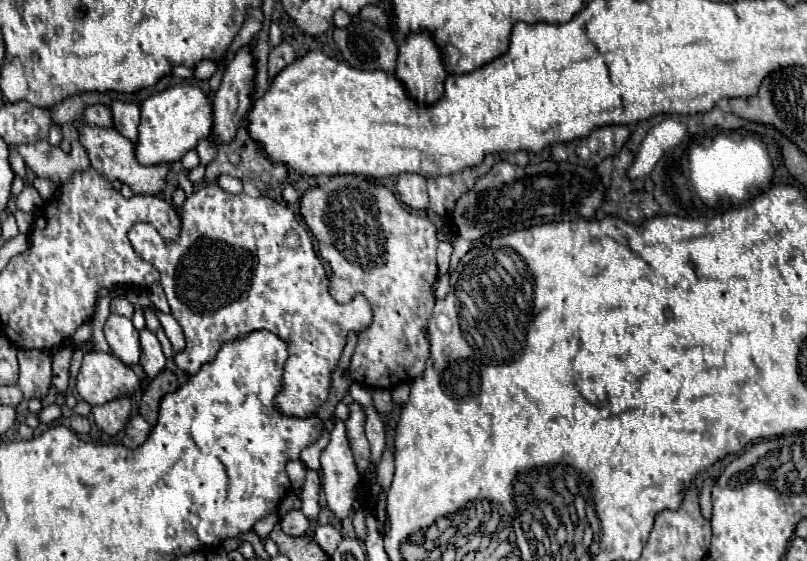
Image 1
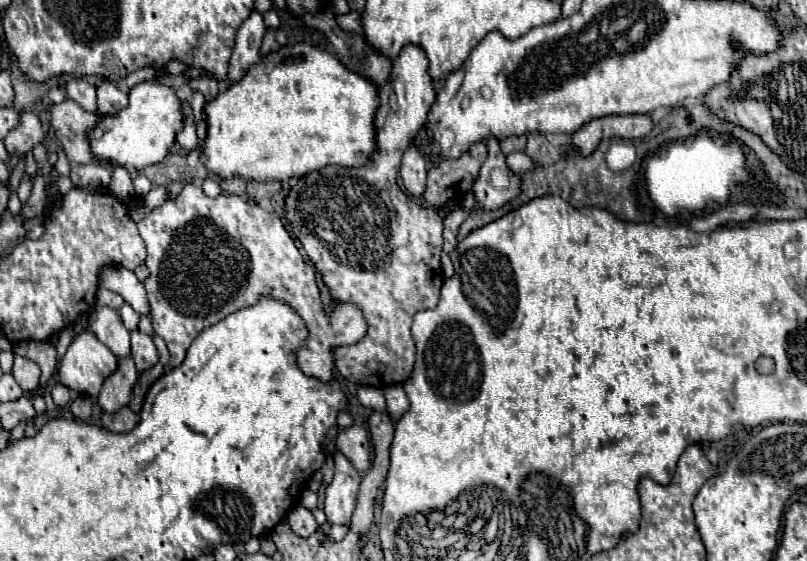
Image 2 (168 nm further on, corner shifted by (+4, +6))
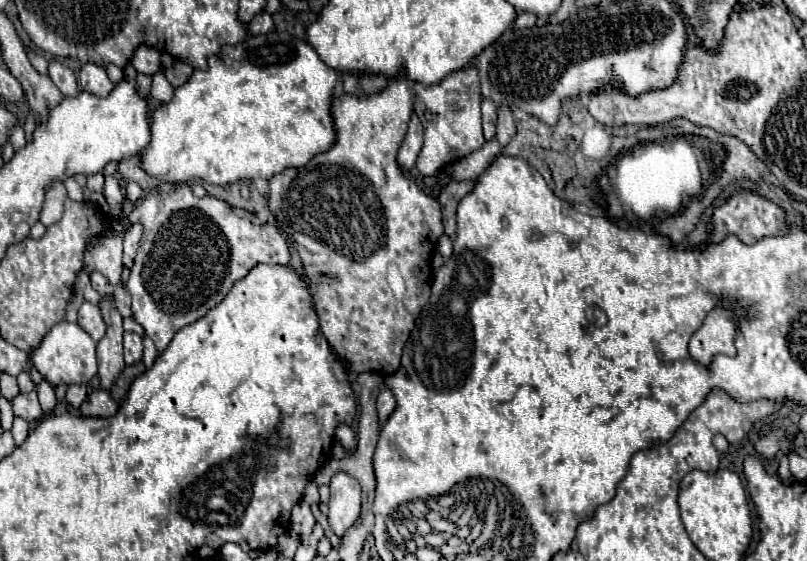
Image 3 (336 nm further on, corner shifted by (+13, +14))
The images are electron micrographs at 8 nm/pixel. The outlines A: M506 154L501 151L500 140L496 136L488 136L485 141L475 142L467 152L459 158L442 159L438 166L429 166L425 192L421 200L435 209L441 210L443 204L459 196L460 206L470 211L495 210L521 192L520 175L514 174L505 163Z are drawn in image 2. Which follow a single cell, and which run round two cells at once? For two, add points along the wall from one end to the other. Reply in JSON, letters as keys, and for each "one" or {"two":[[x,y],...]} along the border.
{"A":{"two":[[484,141],[486,157],[471,190],[462,198]]}}

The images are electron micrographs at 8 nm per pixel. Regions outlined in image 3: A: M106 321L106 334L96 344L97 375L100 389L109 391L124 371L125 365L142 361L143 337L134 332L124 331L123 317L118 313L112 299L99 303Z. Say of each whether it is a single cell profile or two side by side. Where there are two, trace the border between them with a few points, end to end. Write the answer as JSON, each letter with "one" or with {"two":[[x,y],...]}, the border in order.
{"A":{"two":[[125,331],[122,335],[125,364]]}}

